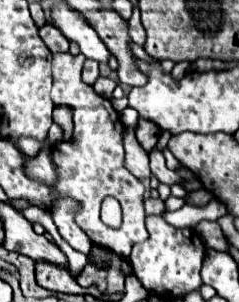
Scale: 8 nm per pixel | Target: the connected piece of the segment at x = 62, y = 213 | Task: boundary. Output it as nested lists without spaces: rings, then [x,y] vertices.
[[[57,199],[53,205],[53,221],[61,233],[61,237],[75,249],[85,255],[91,251],[91,241],[89,237],[77,227],[75,223],[75,211],[77,211],[77,201],[73,199]]]

